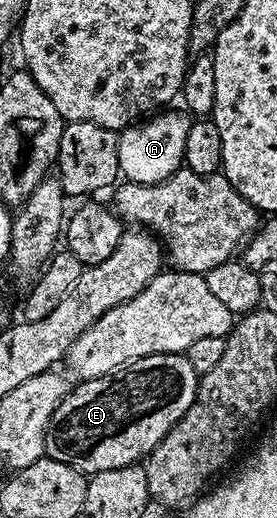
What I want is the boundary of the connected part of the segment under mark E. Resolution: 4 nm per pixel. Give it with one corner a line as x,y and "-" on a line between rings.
185,354
143,356
109,374
78,381
51,416
44,457
59,460
86,476
140,463
140,458
161,446
163,436
191,408
198,381

